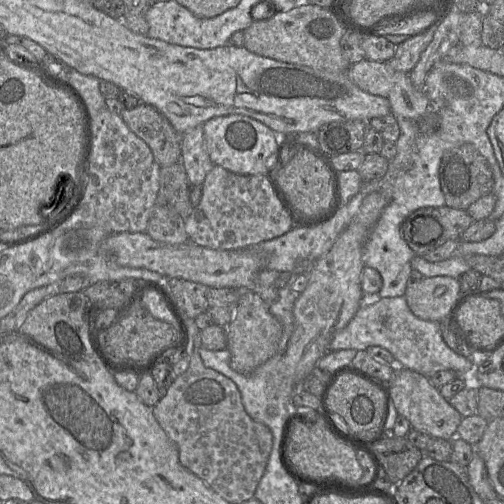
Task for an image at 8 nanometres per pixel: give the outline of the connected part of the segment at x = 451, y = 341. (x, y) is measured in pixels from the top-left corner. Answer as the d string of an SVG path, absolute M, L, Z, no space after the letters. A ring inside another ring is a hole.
M454 312L442 322L442 336L445 343L457 354L468 358L475 368L489 358L489 354L479 354L481 350L473 346L465 337Z

